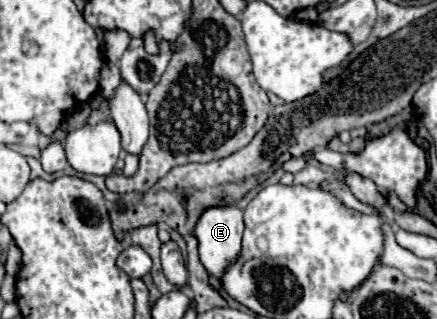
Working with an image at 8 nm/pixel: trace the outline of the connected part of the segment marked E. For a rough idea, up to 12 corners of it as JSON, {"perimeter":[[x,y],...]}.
{"perimeter":[[205,209],[195,223],[199,259],[221,277],[239,259],[243,211]]}

